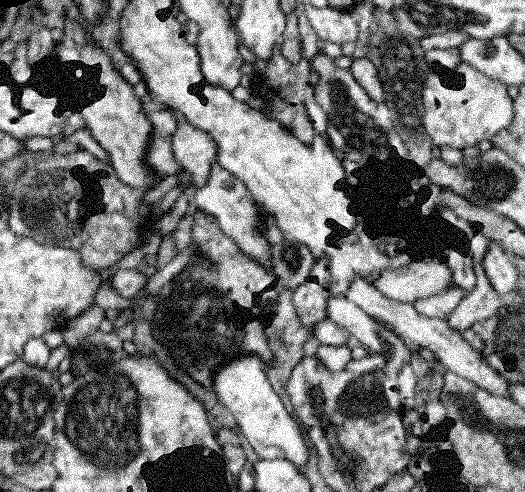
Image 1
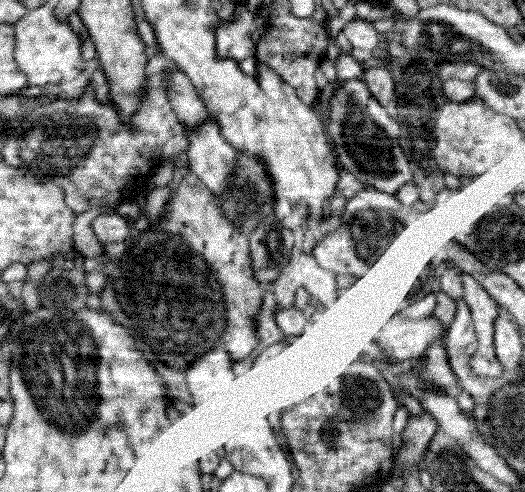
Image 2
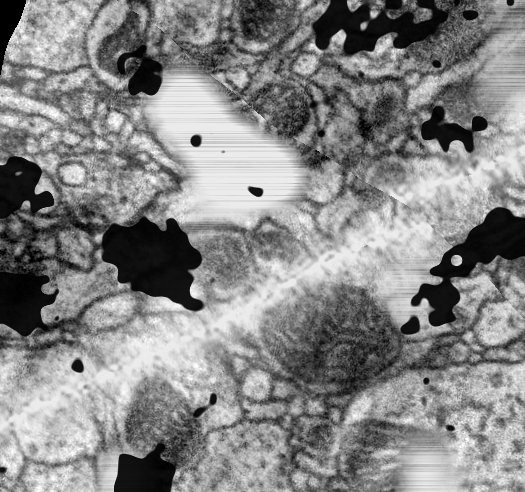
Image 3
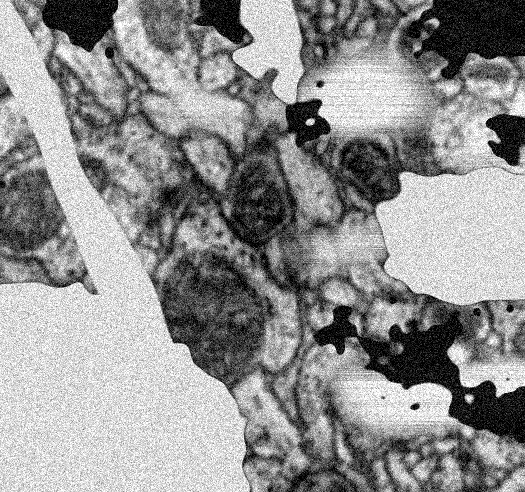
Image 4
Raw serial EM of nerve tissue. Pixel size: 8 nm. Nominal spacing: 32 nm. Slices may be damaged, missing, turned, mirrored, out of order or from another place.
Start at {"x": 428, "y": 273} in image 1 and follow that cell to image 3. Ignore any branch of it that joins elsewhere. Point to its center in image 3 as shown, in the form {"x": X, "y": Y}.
{"x": 344, "y": 136}

